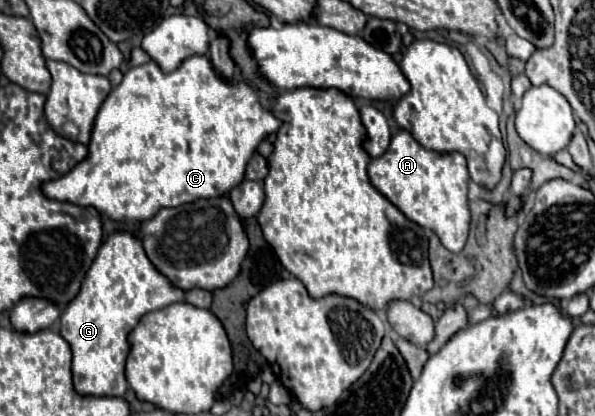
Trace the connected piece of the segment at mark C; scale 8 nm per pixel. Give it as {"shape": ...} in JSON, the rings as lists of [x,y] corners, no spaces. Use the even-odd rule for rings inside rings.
{"shape":[[[193,55],[171,73],[149,61],[131,67],[101,105],[89,143],[89,157],[61,179],[45,183],[43,191],[55,201],[91,205],[115,221],[147,221],[159,207],[179,207],[195,199],[227,195],[245,179],[247,163],[259,143],[279,127],[281,121],[261,107],[259,93],[243,81],[221,77],[207,55]]]}

